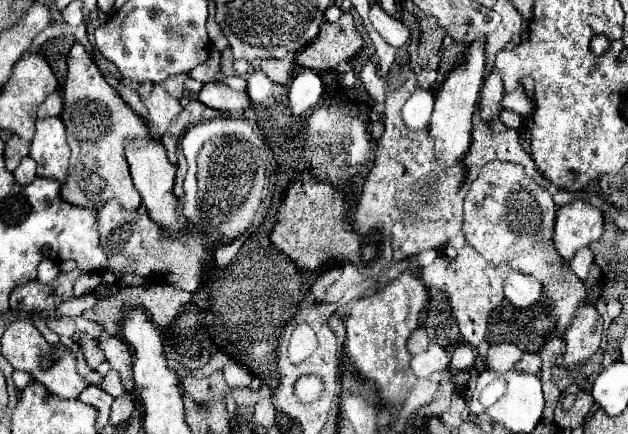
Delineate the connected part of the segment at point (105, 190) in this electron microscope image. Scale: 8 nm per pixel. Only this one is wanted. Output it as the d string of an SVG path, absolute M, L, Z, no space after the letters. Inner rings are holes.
M79 43L71 47L67 59L67 81L63 89L61 119L67 127L67 133L73 135L81 147L75 167L61 187L61 197L73 205L93 209L95 205L103 205L107 199L117 199L125 209L137 209L141 197L129 175L123 141L125 137L143 135L145 121L121 101L117 91L103 79L91 55Z

